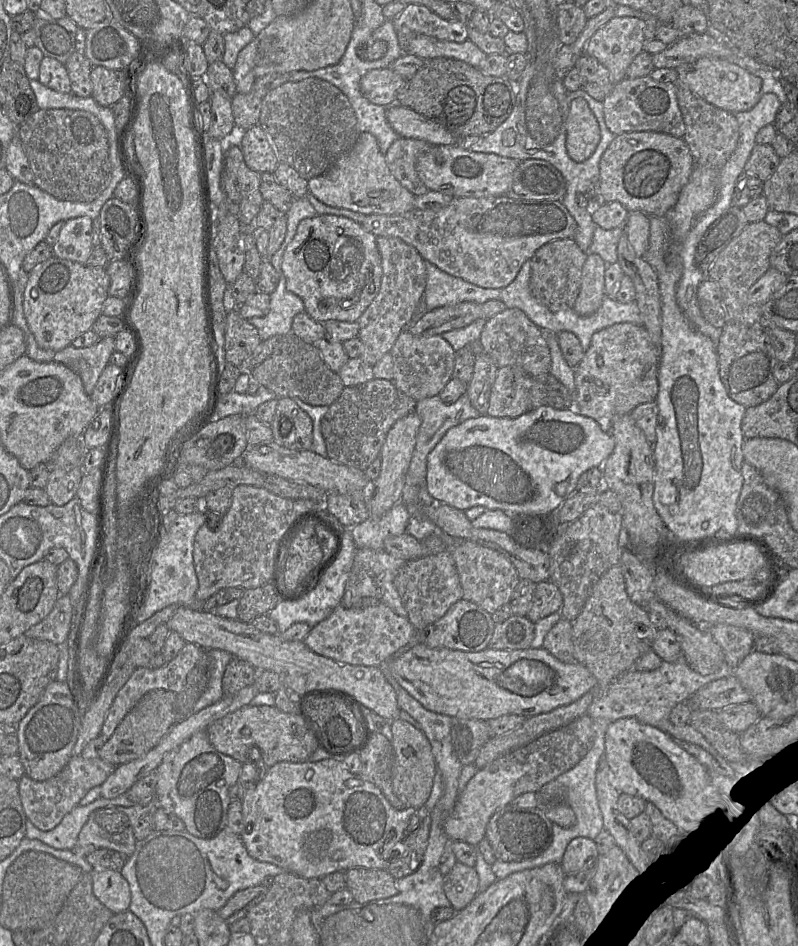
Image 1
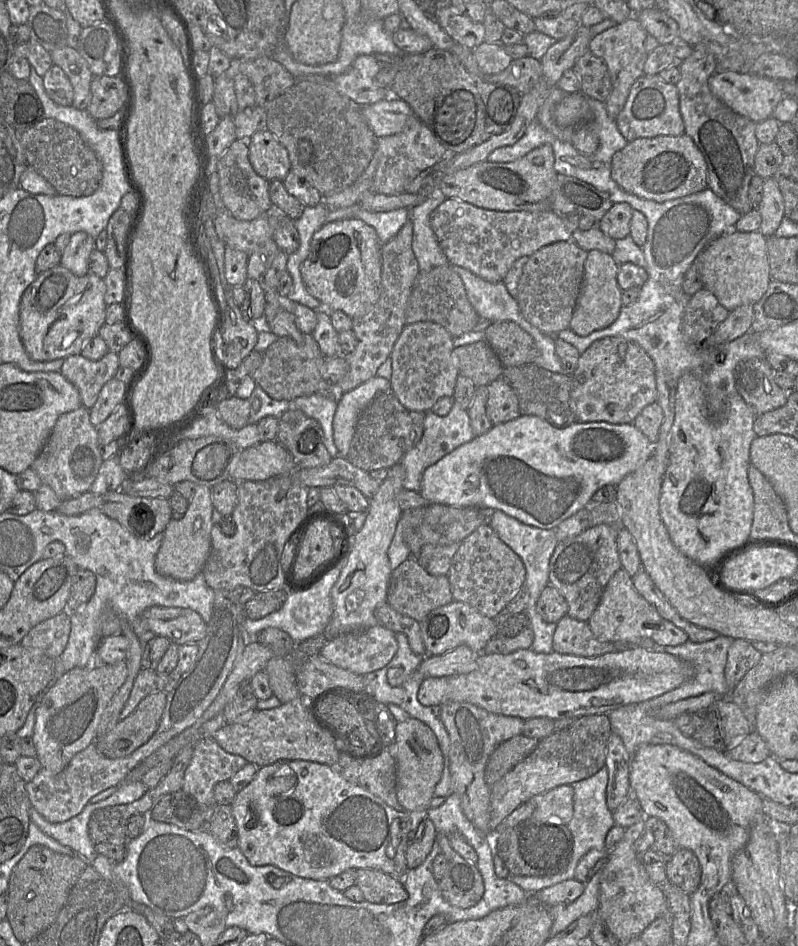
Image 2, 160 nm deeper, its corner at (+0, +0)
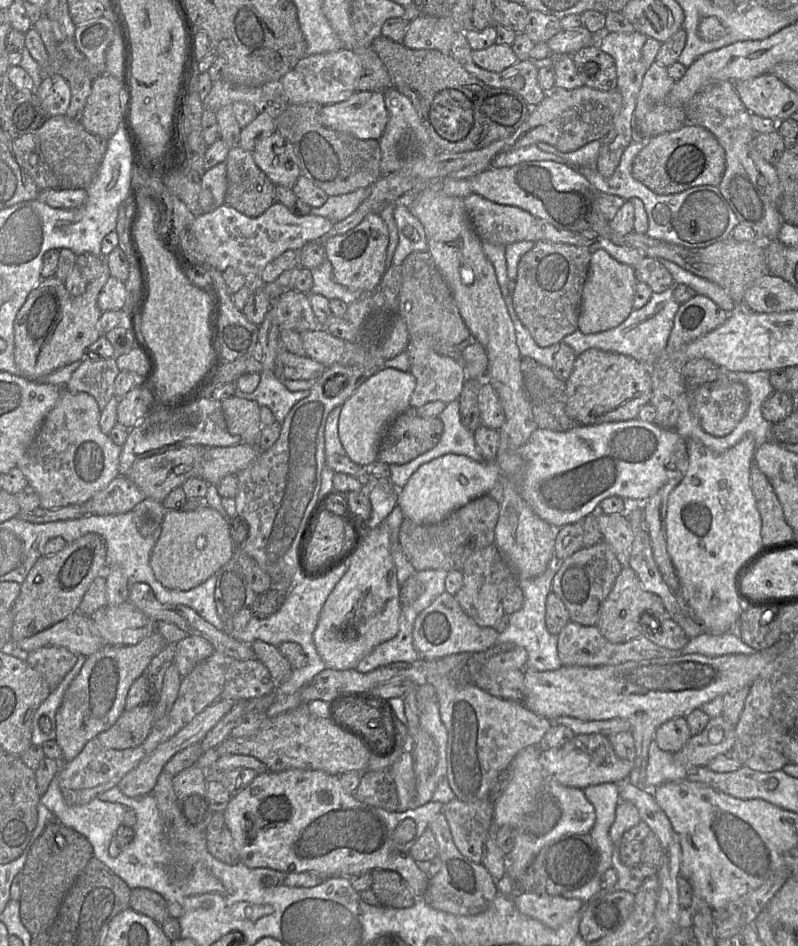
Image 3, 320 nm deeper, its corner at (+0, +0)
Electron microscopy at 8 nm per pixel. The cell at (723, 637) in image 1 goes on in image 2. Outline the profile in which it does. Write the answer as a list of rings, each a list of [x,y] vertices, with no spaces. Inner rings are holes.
[[[735,639],[732,641],[728,650],[728,658],[724,672],[729,694],[746,673],[760,661],[762,655],[747,640]]]

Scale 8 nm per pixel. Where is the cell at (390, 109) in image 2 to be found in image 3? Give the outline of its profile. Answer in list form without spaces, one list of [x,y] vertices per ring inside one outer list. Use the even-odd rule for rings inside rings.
[[[356,91],[347,100],[322,106],[322,123],[361,140],[381,138],[388,123],[383,91]]]

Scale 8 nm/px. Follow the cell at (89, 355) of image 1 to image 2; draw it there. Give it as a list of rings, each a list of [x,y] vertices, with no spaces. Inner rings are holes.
[[[112,351],[97,361],[78,354],[64,359],[60,373],[78,389],[82,406],[90,409],[104,384],[115,377],[119,366],[118,354]]]

